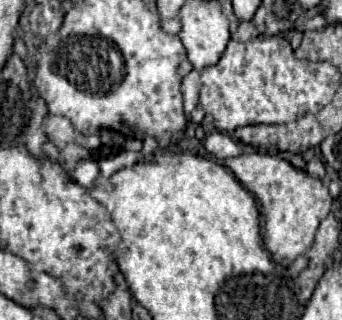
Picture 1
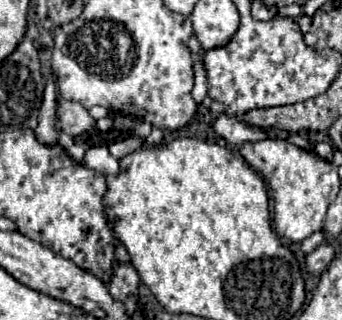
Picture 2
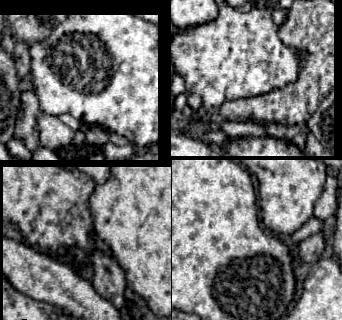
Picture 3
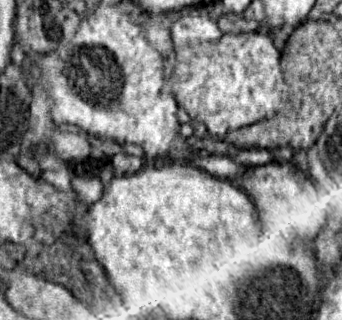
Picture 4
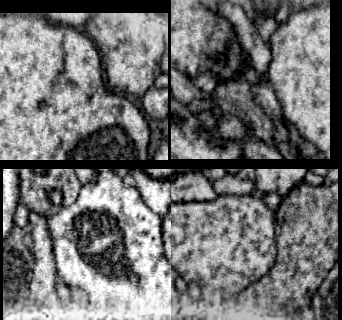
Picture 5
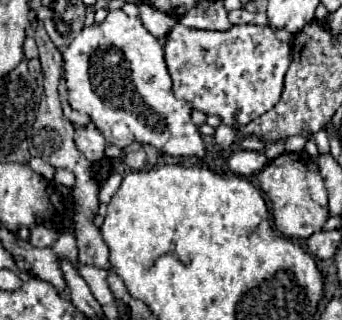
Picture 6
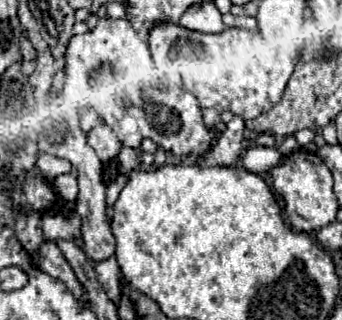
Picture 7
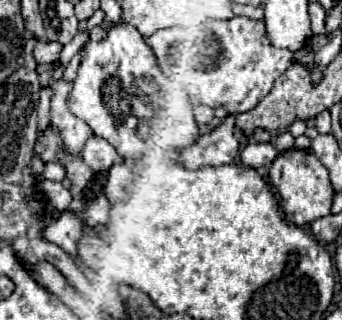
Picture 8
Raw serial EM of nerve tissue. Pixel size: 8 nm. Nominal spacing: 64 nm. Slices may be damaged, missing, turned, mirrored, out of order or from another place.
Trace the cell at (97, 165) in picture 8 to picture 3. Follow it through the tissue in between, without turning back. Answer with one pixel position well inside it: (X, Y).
(53, 134)

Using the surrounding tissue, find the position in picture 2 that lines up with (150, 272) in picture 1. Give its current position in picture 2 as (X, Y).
(158, 255)

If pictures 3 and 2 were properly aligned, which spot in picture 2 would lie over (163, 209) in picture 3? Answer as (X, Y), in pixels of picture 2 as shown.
(174, 206)

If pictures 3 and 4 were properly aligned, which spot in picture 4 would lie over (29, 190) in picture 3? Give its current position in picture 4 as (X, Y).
(23, 210)

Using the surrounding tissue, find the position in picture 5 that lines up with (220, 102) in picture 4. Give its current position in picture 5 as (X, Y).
(215, 266)

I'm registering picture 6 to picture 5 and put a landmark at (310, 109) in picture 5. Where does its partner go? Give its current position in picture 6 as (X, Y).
(142, 270)

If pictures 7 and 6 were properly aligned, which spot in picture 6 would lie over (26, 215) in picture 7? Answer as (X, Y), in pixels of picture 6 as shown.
(17, 218)

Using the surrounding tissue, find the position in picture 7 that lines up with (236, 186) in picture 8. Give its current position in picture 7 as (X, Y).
(243, 189)

